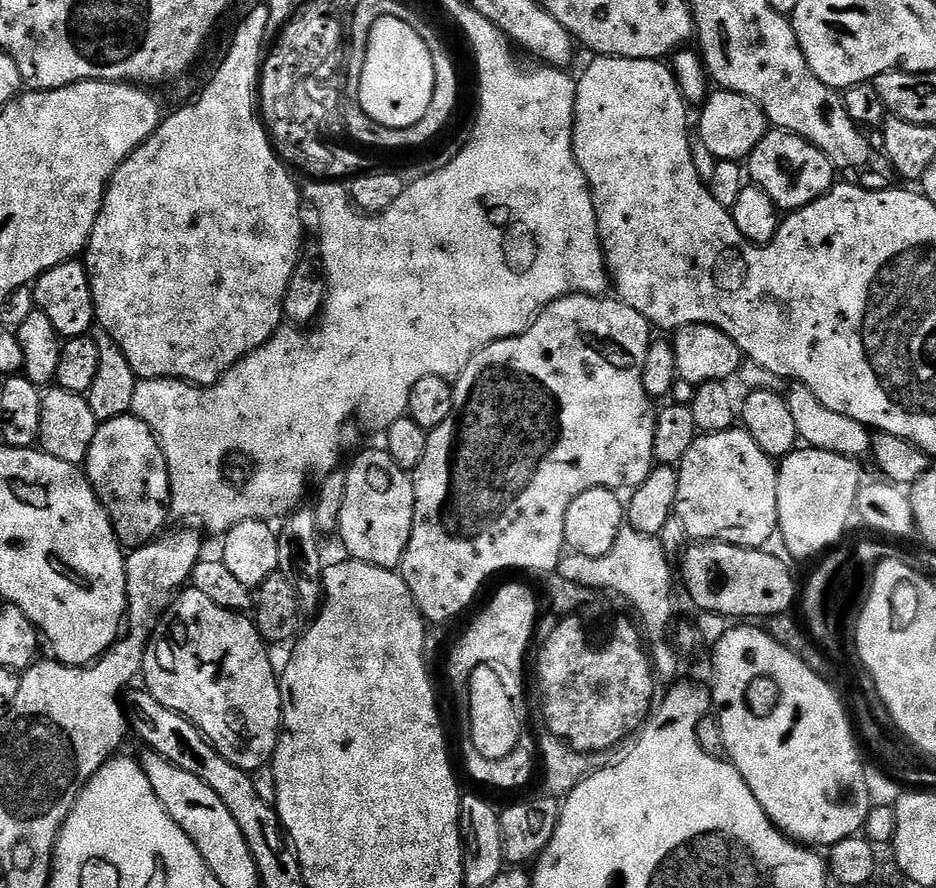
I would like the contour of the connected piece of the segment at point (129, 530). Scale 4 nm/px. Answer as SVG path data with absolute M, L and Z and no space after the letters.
M129 414L97 423L86 475L125 549L140 548L161 535L163 524L170 520L170 474L166 454L162 454L162 446L146 422Z

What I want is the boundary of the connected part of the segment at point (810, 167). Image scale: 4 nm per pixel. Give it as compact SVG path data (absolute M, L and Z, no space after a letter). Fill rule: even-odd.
M769 130L762 142L754 146L746 161L746 172L755 187L766 190L776 207L781 210L795 210L825 196L834 183L834 169L830 158L822 154L808 140L792 132Z

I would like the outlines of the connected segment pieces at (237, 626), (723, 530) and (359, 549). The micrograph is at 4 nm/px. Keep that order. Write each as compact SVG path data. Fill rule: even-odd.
M191 586L185 587L172 601L167 620L168 625L159 629L160 636L153 635L144 650L143 687L158 698L162 706L185 716L211 742L216 752L234 766L249 774L265 767L280 740L282 698L277 669L272 669L269 649L256 633L255 623L247 615L214 606L202 590Z
M733 426L724 432L697 435L694 446L686 450L678 465L678 498L674 509L675 519L686 526L693 541L717 540L743 548L763 549L771 536L778 532L778 464L765 454L762 446L750 438L743 427Z
M383 447L364 452L349 468L344 478L344 493L340 503L338 537L353 560L361 560L379 568L399 569L406 546L410 542L410 530L414 526L414 490L409 473L399 468L394 458Z

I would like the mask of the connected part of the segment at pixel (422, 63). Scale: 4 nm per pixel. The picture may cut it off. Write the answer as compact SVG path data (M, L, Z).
M380 17L368 32L365 65L361 70L361 84L358 95L363 115L381 128L409 128L414 122L422 122L422 116L429 109L434 95L434 63L430 50L422 38L413 30L412 25L394 17Z

